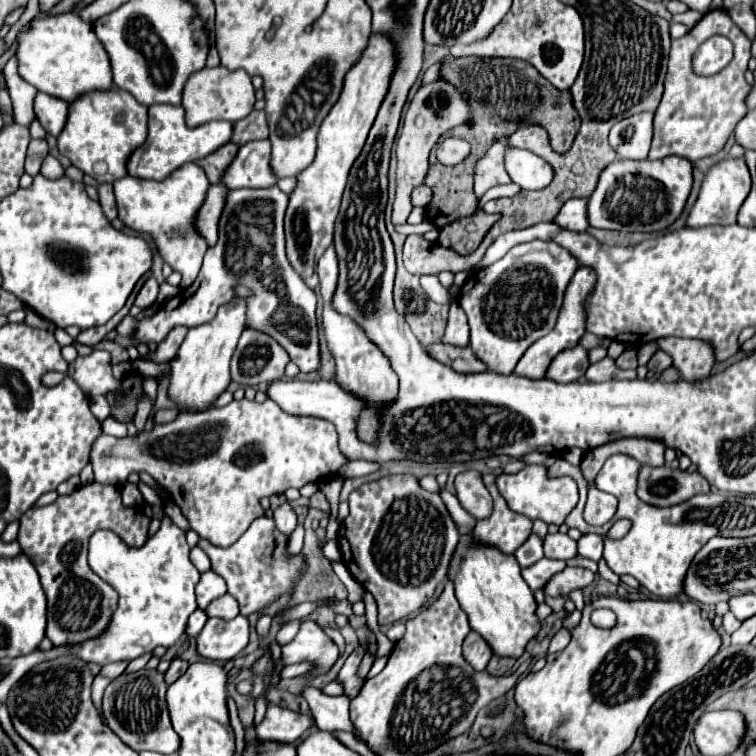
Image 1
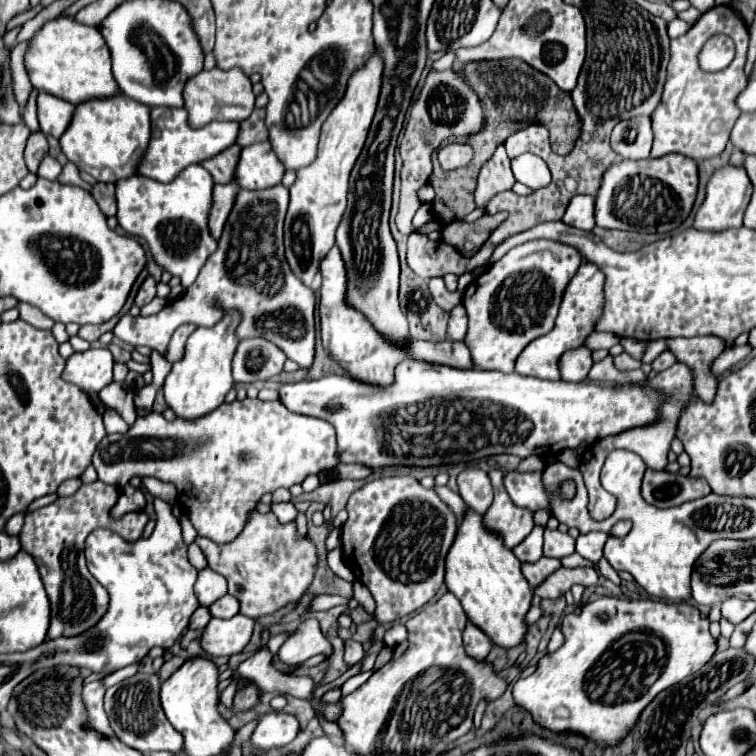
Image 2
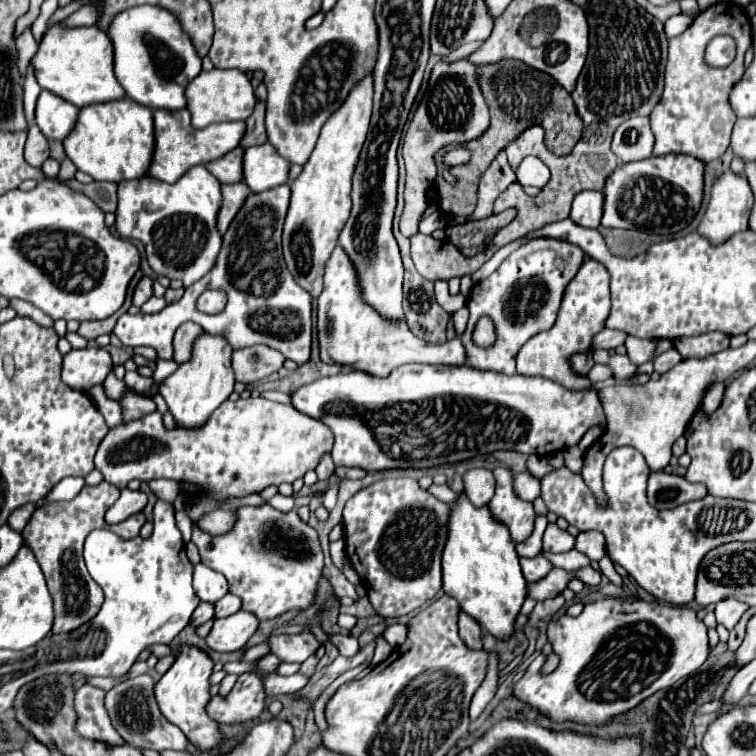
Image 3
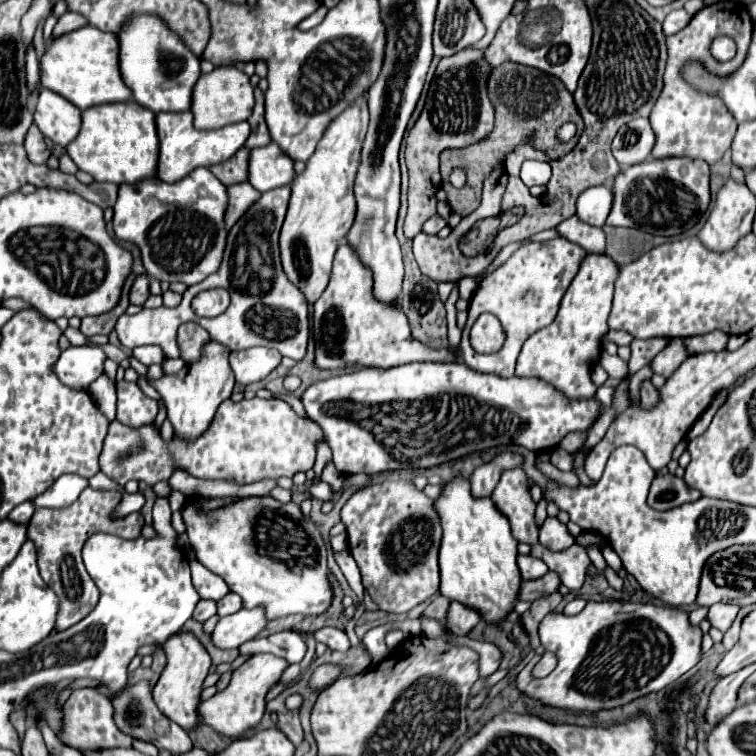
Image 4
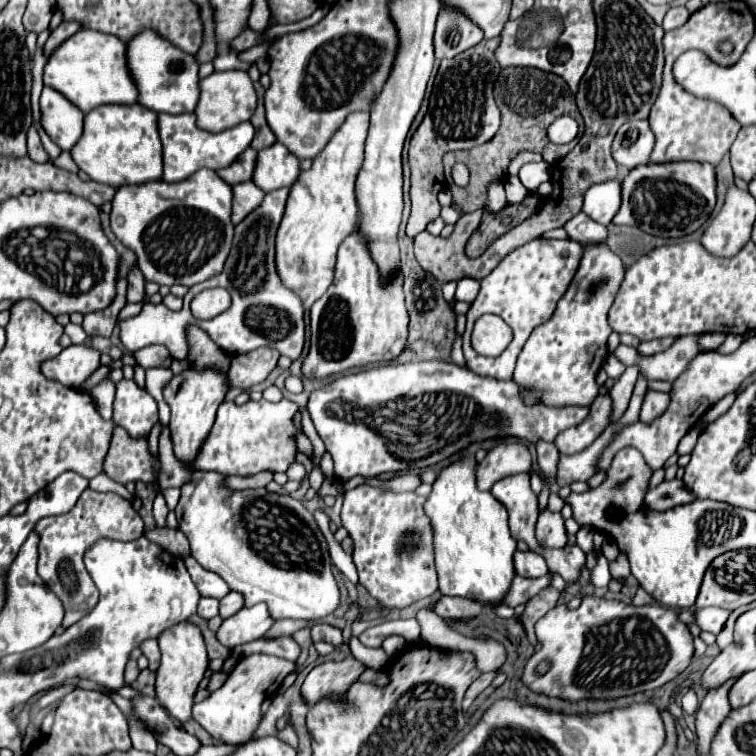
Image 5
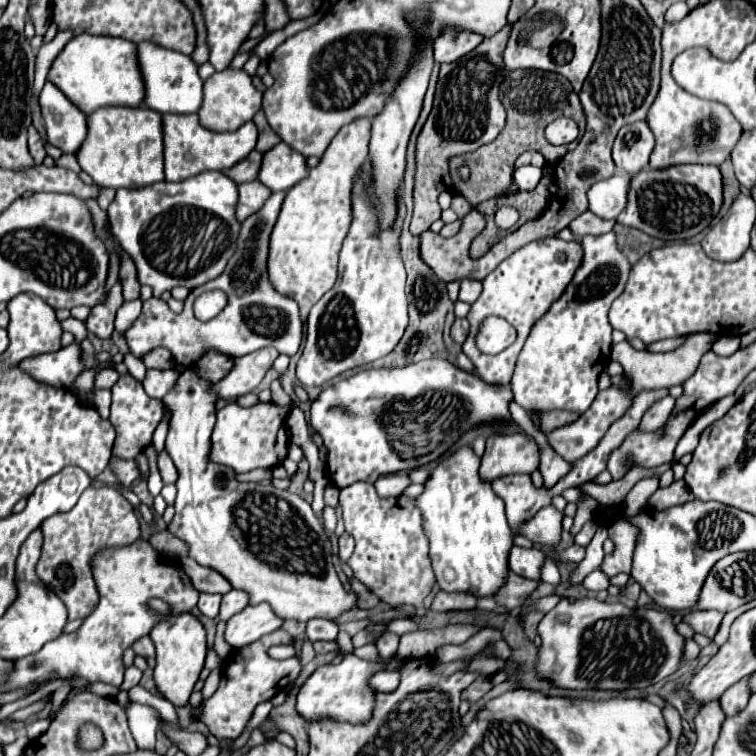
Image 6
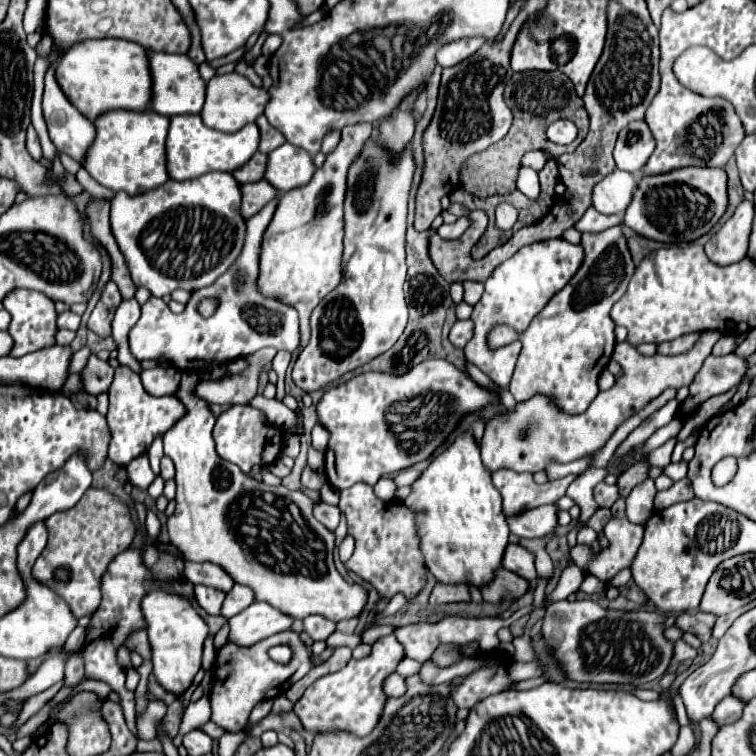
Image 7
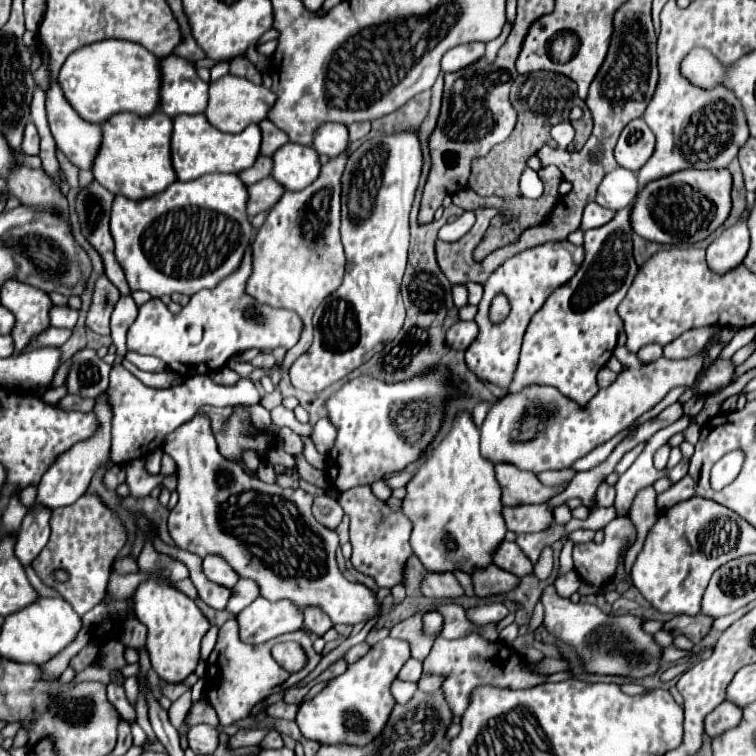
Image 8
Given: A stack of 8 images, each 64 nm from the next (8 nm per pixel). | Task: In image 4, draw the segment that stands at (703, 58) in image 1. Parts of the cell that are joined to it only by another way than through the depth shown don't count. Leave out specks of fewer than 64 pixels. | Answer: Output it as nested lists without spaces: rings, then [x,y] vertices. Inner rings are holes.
[[[720,36],[720,38],[716,38],[716,40],[712,42],[712,46],[710,46],[710,54],[712,54],[716,60],[726,62],[726,60],[730,60],[730,58],[736,54],[736,44],[734,44],[732,38]]]

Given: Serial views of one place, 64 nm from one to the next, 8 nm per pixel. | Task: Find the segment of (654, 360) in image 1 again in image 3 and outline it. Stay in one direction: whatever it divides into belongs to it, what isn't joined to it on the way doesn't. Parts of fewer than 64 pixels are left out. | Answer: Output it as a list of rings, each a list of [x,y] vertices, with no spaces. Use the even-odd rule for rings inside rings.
[[[670,348],[668,352],[664,352],[664,354],[660,354],[658,358],[656,358],[656,372],[658,374],[662,374],[662,372],[668,372],[674,364],[678,364],[682,358],[680,358],[680,354],[674,350],[674,348]]]

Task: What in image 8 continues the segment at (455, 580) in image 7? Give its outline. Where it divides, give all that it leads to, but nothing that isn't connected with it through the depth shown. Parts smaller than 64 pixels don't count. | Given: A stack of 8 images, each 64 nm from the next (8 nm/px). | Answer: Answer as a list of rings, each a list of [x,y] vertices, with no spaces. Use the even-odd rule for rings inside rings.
[[[458,414],[452,432],[436,450],[432,450],[432,454],[408,482],[406,490],[408,494],[402,510],[414,524],[412,548],[428,572],[462,570],[466,574],[474,574],[474,570],[482,570],[492,564],[492,556],[506,536],[506,524],[502,518],[500,488],[494,478],[494,464],[484,460],[480,454],[480,430],[474,426],[470,414]]]

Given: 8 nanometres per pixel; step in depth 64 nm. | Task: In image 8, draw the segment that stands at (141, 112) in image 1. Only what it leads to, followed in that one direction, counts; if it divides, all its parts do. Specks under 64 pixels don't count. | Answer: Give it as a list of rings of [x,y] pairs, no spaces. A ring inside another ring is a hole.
[[[156,110],[152,116],[116,114],[102,124],[102,144],[92,162],[94,178],[112,194],[122,194],[132,200],[142,200],[166,190],[174,180],[170,162],[170,134],[172,118]]]

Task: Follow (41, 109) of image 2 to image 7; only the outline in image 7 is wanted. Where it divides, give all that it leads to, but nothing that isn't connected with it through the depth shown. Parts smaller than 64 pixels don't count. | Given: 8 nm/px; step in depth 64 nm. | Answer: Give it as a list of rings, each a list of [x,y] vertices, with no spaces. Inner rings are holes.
[[[50,68],[46,74],[42,110],[50,140],[54,142],[56,150],[82,162],[88,146],[96,136],[96,130],[88,118],[80,116],[80,112],[76,112],[76,108],[68,104],[68,98],[64,96],[64,92],[60,92],[60,86],[56,84],[54,68]]]

